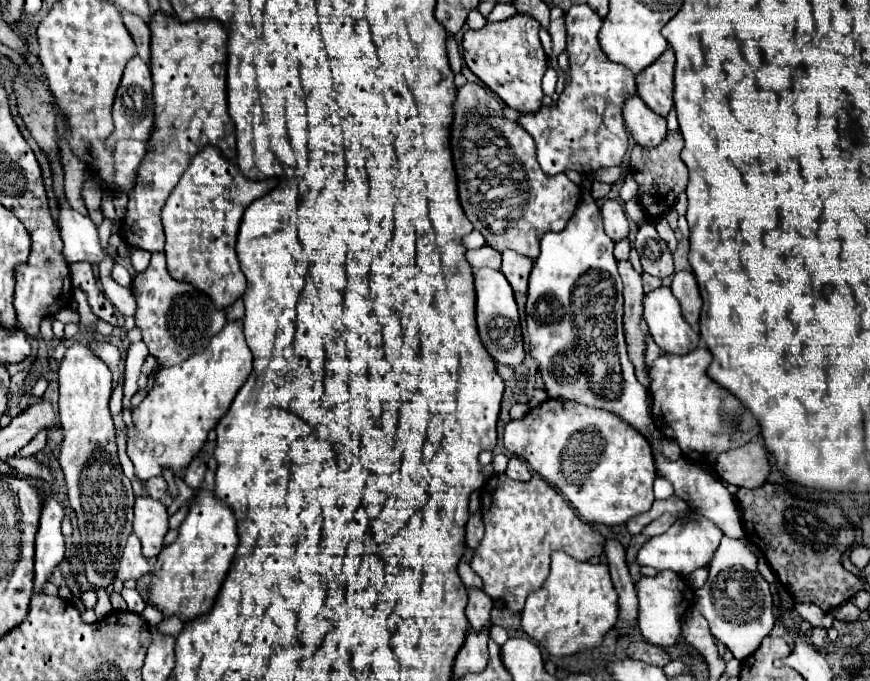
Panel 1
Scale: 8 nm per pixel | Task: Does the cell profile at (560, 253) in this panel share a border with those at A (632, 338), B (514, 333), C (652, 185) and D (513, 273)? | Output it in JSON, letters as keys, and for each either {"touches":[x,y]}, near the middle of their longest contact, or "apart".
{"A":{"touches":[632,363]},"B":{"touches":[524,335]},"C":"apart","D":{"touches":[529,276]}}

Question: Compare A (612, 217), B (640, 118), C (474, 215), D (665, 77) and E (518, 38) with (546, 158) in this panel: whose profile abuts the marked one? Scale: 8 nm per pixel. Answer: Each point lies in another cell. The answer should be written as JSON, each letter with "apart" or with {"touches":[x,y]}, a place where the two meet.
{"A":"apart","B":{"touches":[622,113]},"C":{"touches":[535,152]},"D":{"touches":[635,84]},"E":{"touches":[532,112]}}

